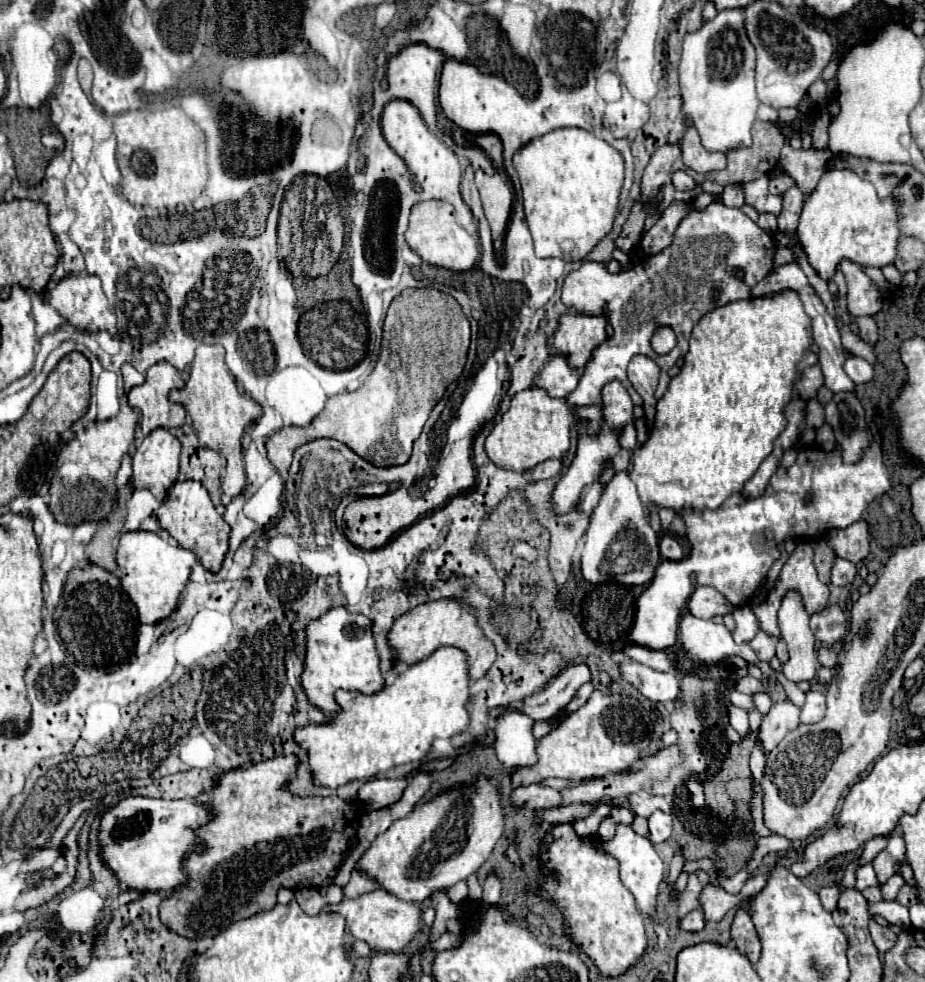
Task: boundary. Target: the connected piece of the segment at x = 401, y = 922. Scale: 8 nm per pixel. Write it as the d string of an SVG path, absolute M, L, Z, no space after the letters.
M371 891L357 899L343 899L339 905L329 905L327 911L337 911L345 917L347 929L355 939L367 941L373 949L387 949L387 951L401 951L409 941L417 935L421 927L425 903L411 903L401 901L393 893L387 891Z

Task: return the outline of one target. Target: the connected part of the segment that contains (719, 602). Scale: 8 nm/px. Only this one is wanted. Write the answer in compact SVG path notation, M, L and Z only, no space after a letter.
M697 587L689 599L689 613L699 619L713 619L715 615L727 615L733 605L713 587Z

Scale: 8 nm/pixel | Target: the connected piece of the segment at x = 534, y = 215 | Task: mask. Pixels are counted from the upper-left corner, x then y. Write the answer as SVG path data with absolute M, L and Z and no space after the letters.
M555 129L521 147L513 165L521 179L525 219L537 257L581 261L613 227L623 185L623 157L585 129Z

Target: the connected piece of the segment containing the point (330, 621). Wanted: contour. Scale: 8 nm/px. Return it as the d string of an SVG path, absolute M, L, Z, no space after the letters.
M335 607L311 621L307 627L307 657L303 671L303 689L313 705L327 715L335 715L341 707L335 701L335 691L361 691L365 695L383 689L385 679L379 671L379 657L373 639L373 621L365 615L349 613L345 607Z

